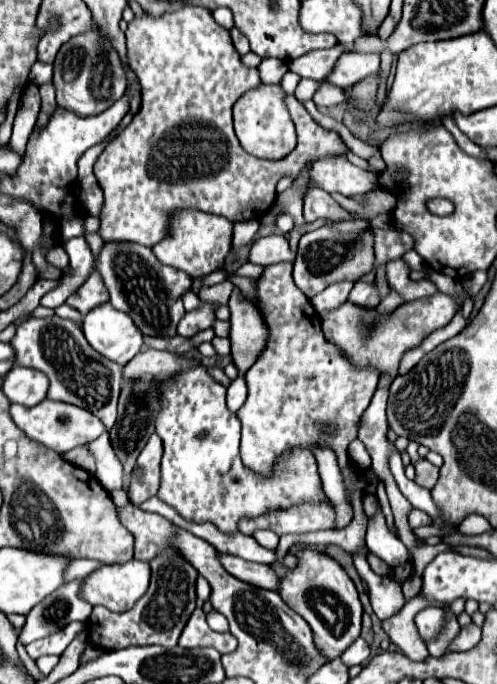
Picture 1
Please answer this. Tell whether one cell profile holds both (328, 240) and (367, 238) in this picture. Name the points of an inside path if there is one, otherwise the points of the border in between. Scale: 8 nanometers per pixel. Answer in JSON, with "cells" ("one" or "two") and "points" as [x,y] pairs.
{"cells":"one","points":[[346,250]]}

